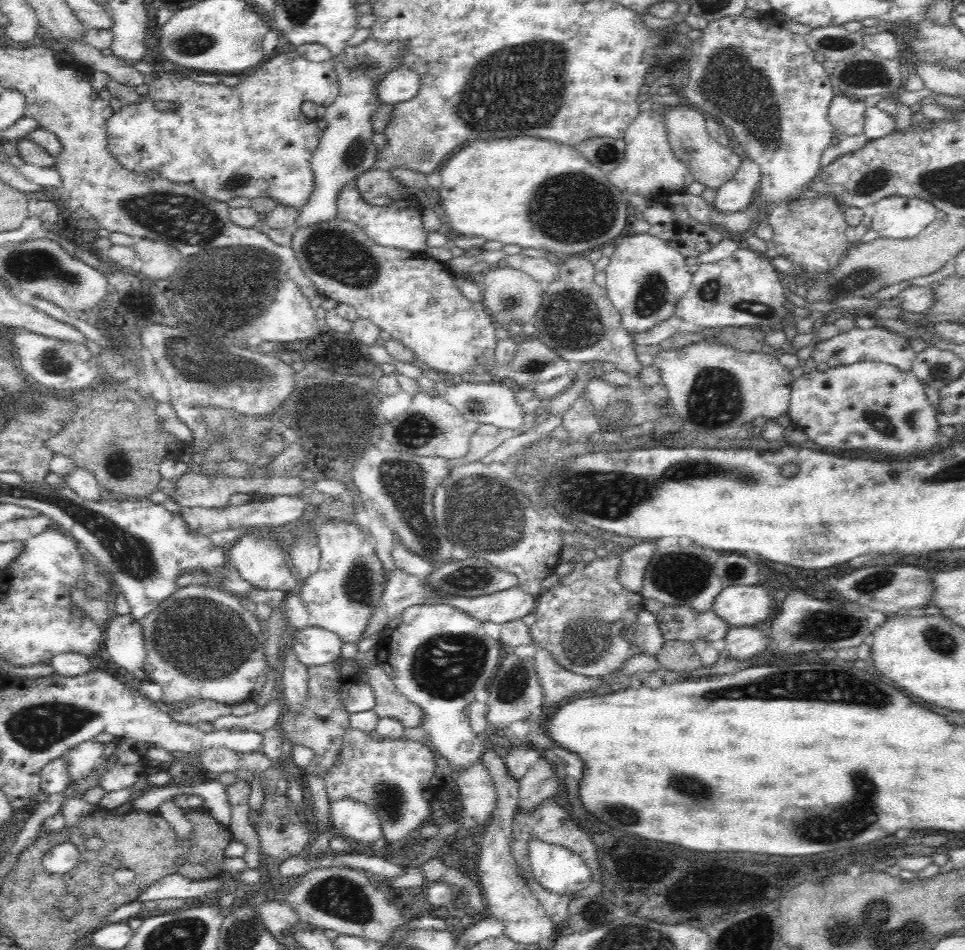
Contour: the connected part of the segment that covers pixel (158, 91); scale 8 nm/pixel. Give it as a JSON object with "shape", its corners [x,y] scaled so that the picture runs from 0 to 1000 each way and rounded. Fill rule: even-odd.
{"shape":[[[294,55],[293,57],[279,61],[279,64],[272,66],[262,73],[263,76],[254,78],[253,84],[242,91],[232,91],[232,87],[212,88],[211,86],[204,86],[191,81],[183,77],[183,75],[166,76],[158,85],[153,84],[150,87],[149,96],[151,97],[151,105],[147,105],[145,109],[130,111],[125,117],[118,118],[116,124],[112,126],[111,131],[111,146],[112,155],[116,159],[116,163],[128,174],[131,178],[137,178],[143,181],[152,182],[154,179],[160,179],[162,183],[172,186],[178,191],[185,193],[199,193],[202,198],[211,202],[224,211],[234,212],[240,207],[255,207],[263,208],[265,206],[278,207],[286,212],[286,215],[293,215],[303,218],[313,218],[315,212],[322,206],[324,195],[324,183],[322,180],[322,166],[325,159],[330,156],[335,134],[328,129],[328,125],[320,124],[311,116],[311,112],[315,107],[325,107],[330,112],[339,113],[344,109],[351,99],[351,84],[350,77],[348,77],[348,62],[342,60],[340,63],[336,62],[334,65],[323,65],[317,60],[310,59],[305,55]],[[170,107],[177,112],[175,115],[166,115],[164,109]]]}

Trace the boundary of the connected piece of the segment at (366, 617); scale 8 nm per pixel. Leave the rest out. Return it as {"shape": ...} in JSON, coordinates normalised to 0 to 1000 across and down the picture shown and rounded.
{"shape":[[[335,547],[335,551],[328,556],[328,568],[333,581],[331,599],[326,603],[323,603],[321,606],[319,606],[318,609],[314,611],[311,614],[308,622],[310,628],[315,633],[317,639],[319,639],[319,644],[321,645],[321,660],[330,660],[339,663],[340,665],[349,667],[355,678],[373,678],[373,676],[375,676],[375,674],[377,674],[378,672],[377,665],[379,665],[379,661],[381,661],[381,655],[383,655],[385,646],[390,644],[390,640],[393,640],[395,638],[394,632],[396,632],[396,625],[398,625],[399,615],[401,612],[396,591],[394,591],[394,587],[392,586],[392,584],[390,584],[389,574],[379,557],[373,558],[372,556],[370,556],[370,554],[367,553],[361,553],[349,548]]]}

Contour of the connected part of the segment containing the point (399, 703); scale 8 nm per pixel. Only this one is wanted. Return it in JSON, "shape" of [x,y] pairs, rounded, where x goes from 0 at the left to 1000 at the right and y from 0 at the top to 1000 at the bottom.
{"shape":[[[393,700],[381,704],[383,721],[391,733],[390,751],[408,755],[421,766],[437,765],[441,758],[441,749],[429,739],[417,733],[404,717],[404,714],[394,705]]]}

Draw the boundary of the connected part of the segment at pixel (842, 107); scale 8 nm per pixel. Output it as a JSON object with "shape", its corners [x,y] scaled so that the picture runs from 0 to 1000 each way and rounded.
{"shape":[[[864,100],[858,115],[858,128],[867,142],[883,143],[894,139],[895,106],[875,100]]]}

